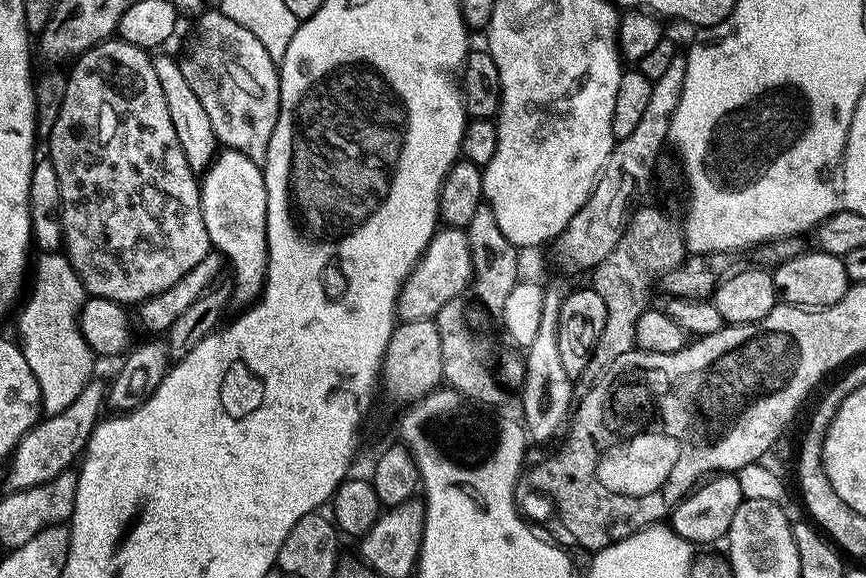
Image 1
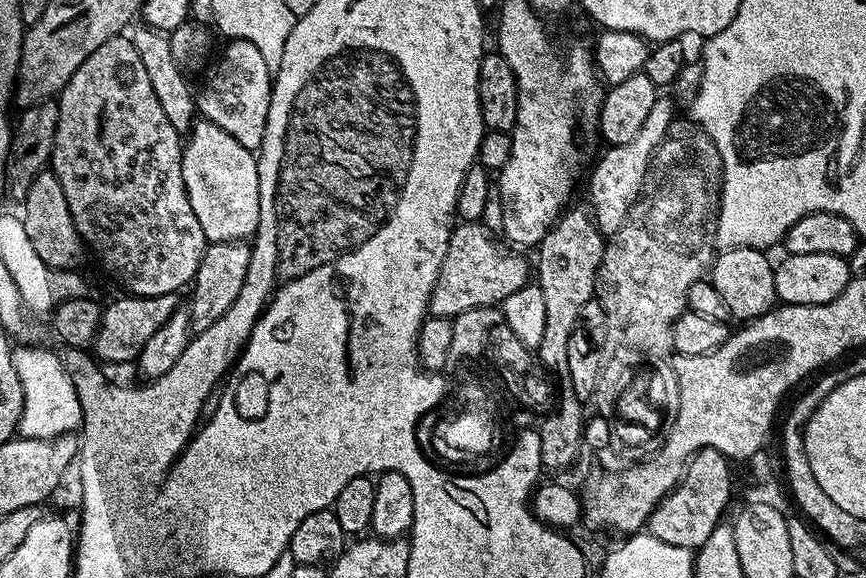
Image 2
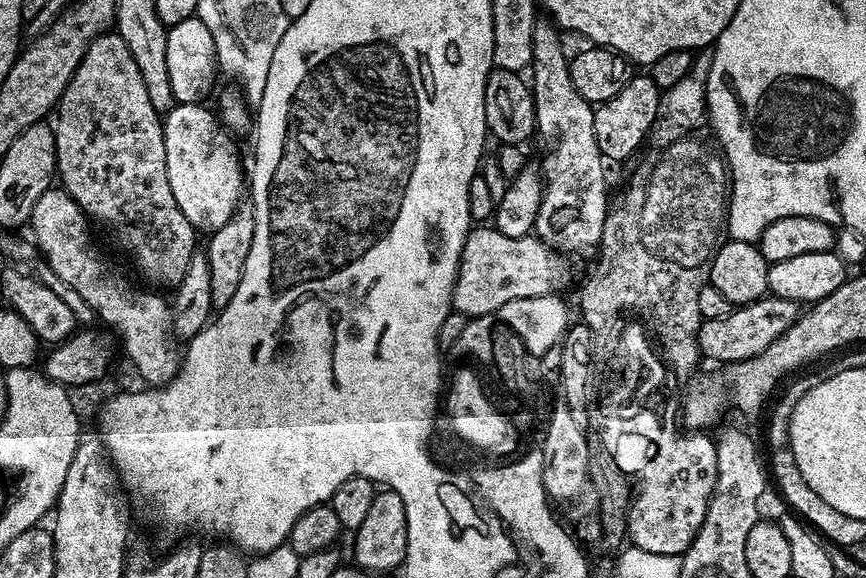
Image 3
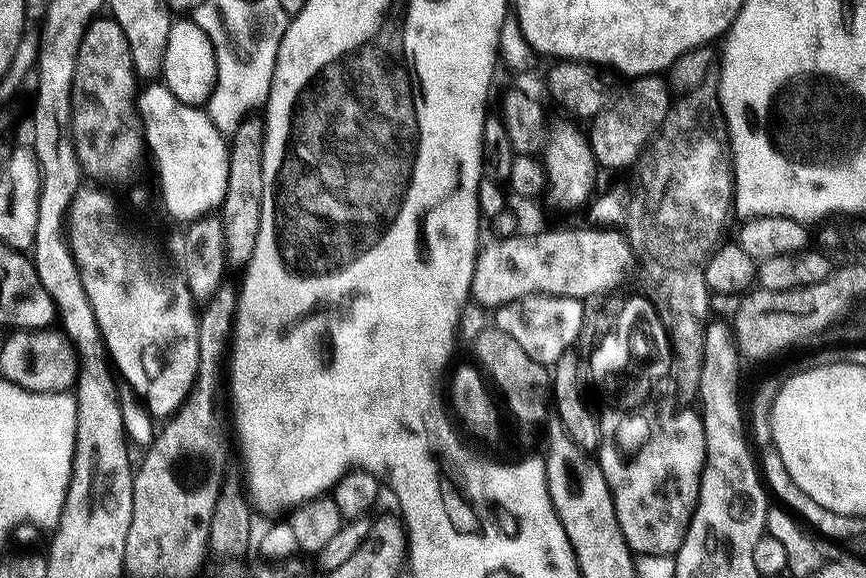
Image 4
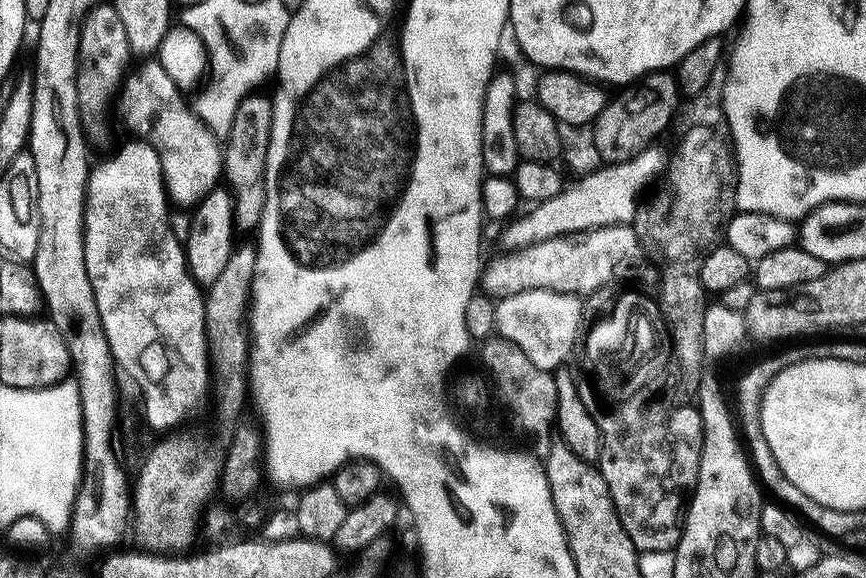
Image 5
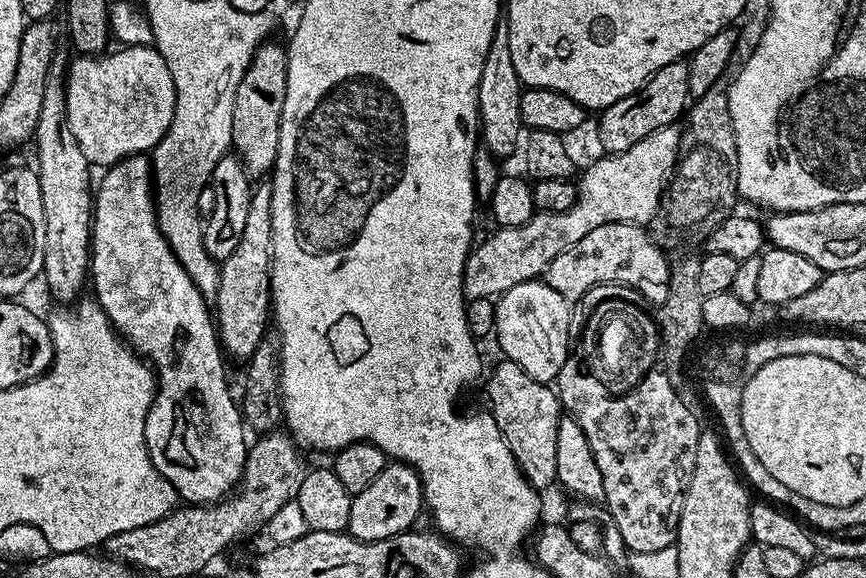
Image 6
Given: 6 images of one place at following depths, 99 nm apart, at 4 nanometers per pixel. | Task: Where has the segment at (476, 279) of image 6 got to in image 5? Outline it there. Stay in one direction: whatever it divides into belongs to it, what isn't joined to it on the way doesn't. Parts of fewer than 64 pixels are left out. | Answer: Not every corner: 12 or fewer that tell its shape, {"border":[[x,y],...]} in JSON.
{"border":[[666,152],[604,164],[500,232],[515,250],[631,225]]}

